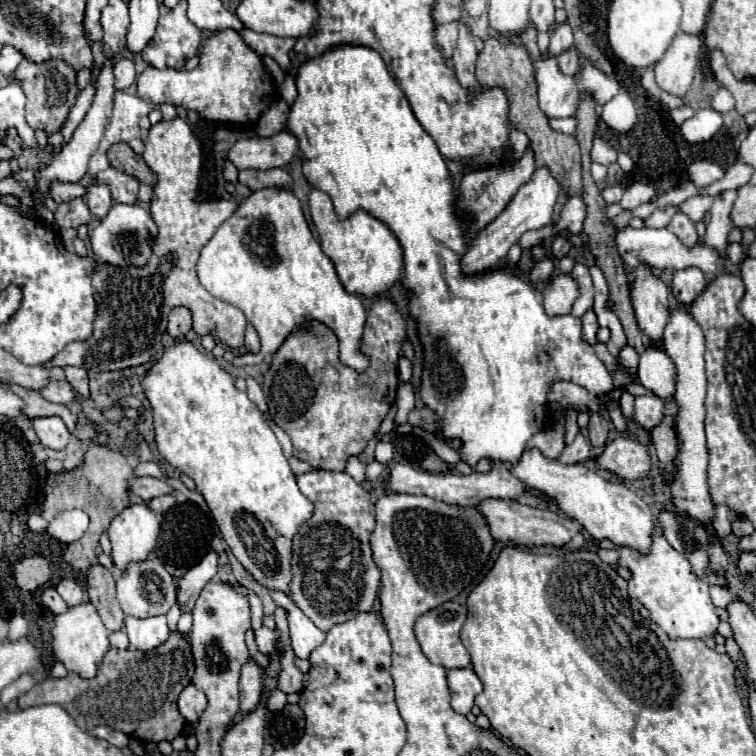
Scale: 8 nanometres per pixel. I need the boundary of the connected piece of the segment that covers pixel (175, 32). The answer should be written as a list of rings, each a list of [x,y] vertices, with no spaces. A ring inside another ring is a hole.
[[[177,5],[169,9],[159,7],[161,17],[153,39],[141,51],[143,59],[157,69],[181,69],[187,59],[191,59],[201,43],[201,31],[187,21],[187,7]]]

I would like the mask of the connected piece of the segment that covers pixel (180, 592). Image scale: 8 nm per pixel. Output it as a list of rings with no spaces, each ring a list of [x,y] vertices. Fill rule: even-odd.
[[[209,551],[203,561],[195,567],[191,567],[179,581],[179,589],[177,589],[177,605],[181,611],[193,611],[193,605],[203,589],[203,585],[207,581],[213,579],[213,575],[217,573],[217,553]]]

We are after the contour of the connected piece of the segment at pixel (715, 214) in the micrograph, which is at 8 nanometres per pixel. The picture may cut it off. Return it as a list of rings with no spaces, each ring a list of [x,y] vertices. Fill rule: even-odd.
[[[725,191],[721,195],[717,195],[709,215],[709,223],[707,223],[707,233],[705,233],[705,243],[709,247],[713,247],[721,257],[725,257],[725,251],[729,247],[729,233],[735,227],[733,219],[731,219],[731,209],[733,209],[733,201],[737,197],[737,191]]]

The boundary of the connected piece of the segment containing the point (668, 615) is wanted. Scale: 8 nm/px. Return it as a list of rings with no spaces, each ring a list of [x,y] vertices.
[[[661,533],[655,535],[651,553],[647,553],[647,557],[627,547],[621,547],[619,553],[619,565],[631,571],[629,597],[637,599],[649,611],[651,619],[661,625],[661,629],[671,639],[705,641],[707,637],[713,637],[717,633],[721,617],[715,613],[715,605],[709,597],[709,585],[693,573],[689,559],[683,553],[675,551]]]

